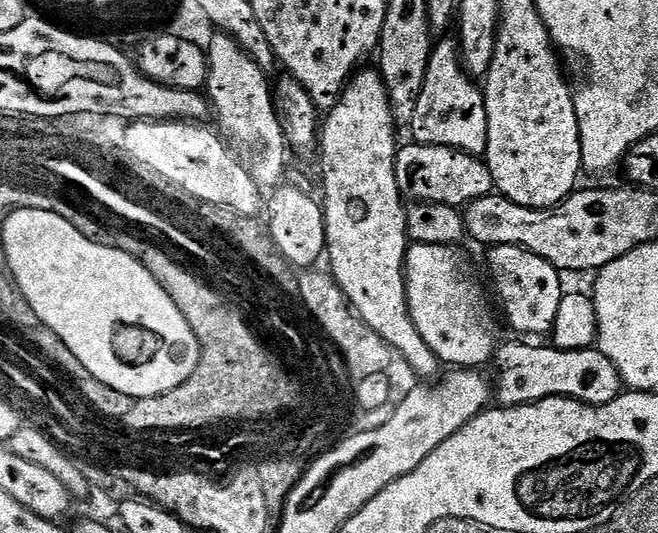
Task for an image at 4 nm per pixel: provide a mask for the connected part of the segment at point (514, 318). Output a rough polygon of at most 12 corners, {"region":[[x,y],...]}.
{"region":[[489,247],[488,272],[508,324],[553,331],[562,273],[525,248]]}

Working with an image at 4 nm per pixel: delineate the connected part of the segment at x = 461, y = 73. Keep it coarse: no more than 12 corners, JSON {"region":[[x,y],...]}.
{"region":[[441,39],[411,139],[480,158],[484,94],[459,43]]}

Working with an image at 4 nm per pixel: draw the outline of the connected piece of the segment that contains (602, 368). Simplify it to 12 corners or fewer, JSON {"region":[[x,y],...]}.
{"region":[[503,345],[501,405],[555,396],[608,404],[622,395],[595,347]]}

